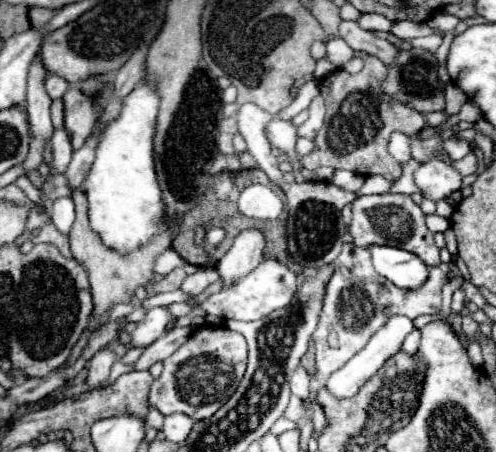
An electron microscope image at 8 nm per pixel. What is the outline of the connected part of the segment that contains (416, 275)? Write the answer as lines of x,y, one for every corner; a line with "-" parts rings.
369,245
373,267
379,275
403,289
417,289
427,279
427,265
413,253
391,245

